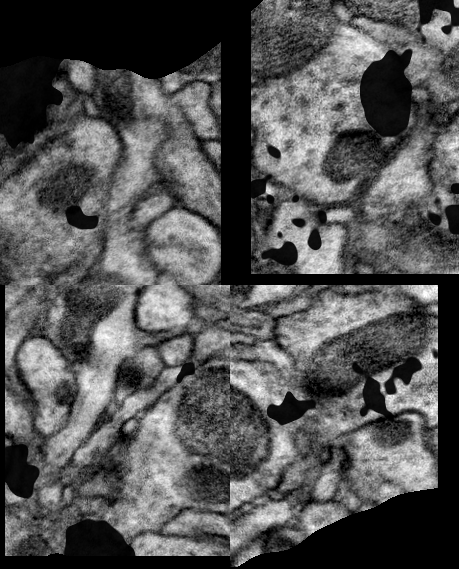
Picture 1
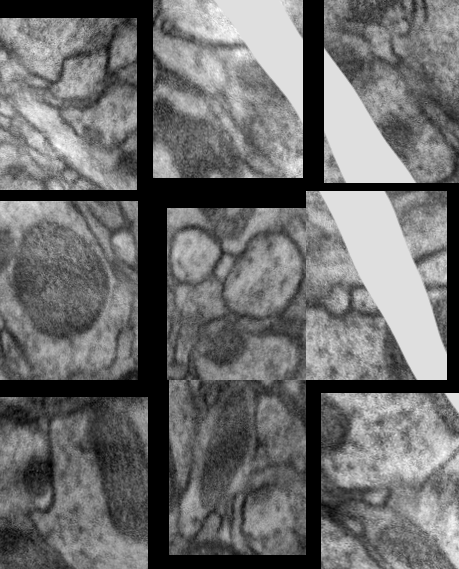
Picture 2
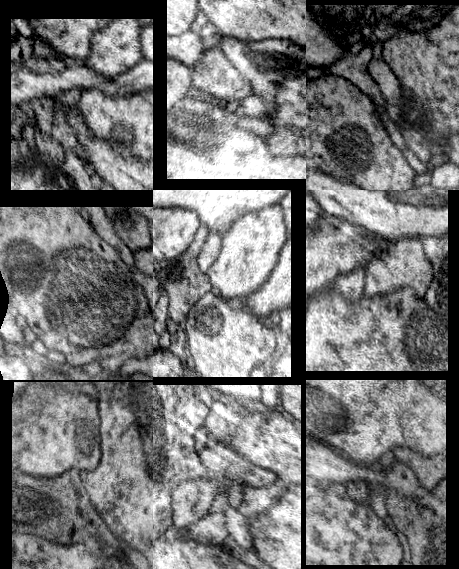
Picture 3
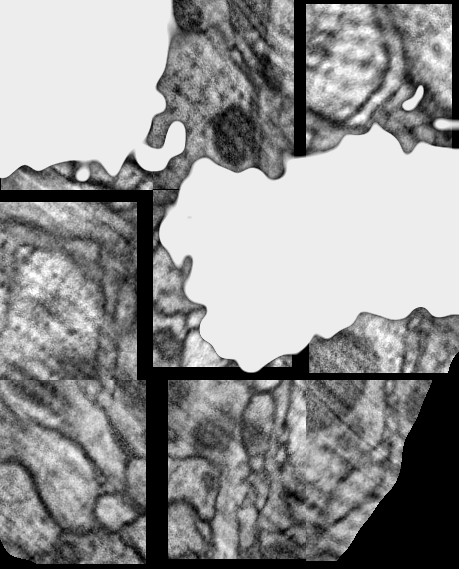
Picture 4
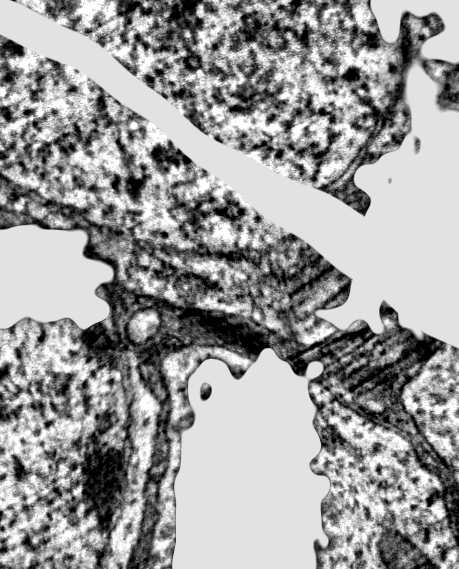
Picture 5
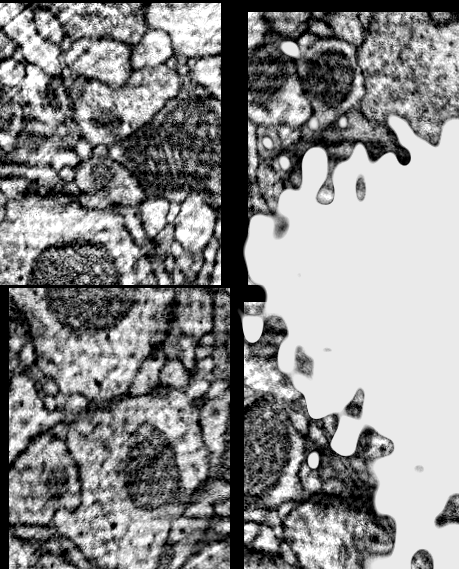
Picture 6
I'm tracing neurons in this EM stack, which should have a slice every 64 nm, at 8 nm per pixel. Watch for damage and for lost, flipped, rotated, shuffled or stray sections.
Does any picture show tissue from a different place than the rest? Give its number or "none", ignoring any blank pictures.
5

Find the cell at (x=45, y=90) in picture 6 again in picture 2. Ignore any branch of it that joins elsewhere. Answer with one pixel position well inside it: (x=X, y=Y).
(x=34, y=139)

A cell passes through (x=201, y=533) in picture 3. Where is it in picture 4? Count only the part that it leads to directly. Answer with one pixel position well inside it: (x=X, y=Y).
(x=396, y=121)

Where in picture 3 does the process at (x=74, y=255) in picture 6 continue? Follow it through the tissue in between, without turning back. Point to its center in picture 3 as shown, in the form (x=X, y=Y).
(x=72, y=285)

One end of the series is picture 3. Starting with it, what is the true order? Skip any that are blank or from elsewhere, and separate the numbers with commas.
3, 1, 2, 4, 6

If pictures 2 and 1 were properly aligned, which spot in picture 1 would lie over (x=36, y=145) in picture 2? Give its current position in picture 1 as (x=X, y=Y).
(x=89, y=454)

